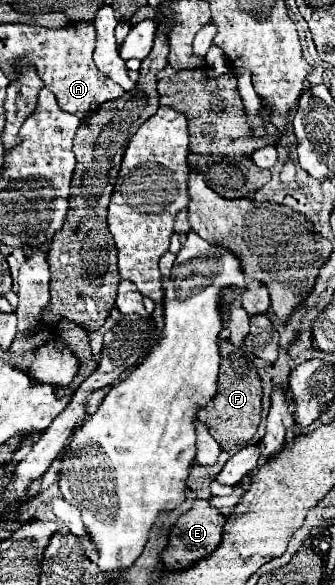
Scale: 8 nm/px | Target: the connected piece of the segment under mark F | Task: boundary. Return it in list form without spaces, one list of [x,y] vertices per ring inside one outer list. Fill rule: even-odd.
[[[219,338],[219,352],[221,352],[221,368],[219,368],[219,388],[211,402],[197,412],[199,420],[207,424],[211,436],[219,442],[221,450],[231,450],[233,446],[247,444],[259,426],[261,414],[261,380],[253,362],[247,354],[233,346],[229,338]]]

